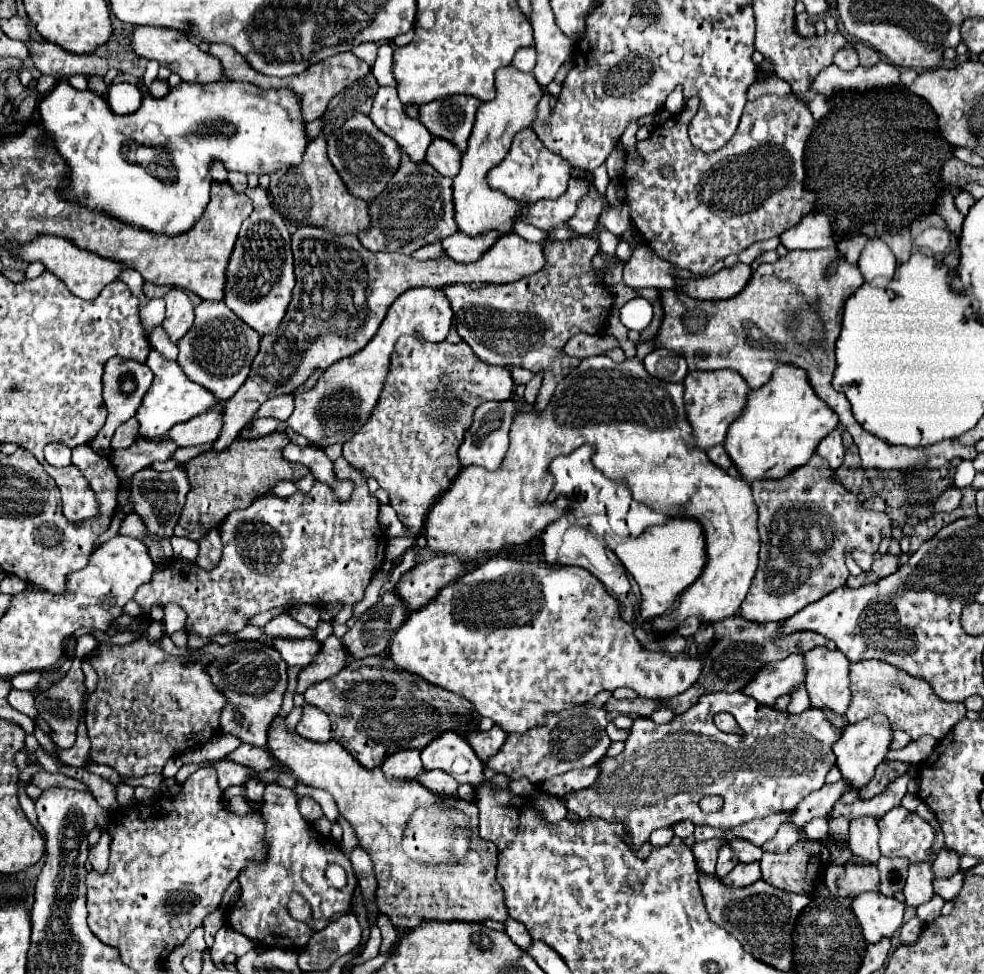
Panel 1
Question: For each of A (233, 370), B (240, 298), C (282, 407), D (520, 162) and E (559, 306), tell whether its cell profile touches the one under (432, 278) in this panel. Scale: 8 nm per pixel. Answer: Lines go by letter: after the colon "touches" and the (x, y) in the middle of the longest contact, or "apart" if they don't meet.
A: touches (249, 372)
B: touches (292, 291)
C: touches (271, 398)
D: apart
E: touches (503, 282)

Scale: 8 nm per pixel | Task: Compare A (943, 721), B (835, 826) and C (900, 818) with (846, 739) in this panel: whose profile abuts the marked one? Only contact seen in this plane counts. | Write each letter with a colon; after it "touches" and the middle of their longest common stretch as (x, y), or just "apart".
A: touches (873, 714)
B: apart
C: apart

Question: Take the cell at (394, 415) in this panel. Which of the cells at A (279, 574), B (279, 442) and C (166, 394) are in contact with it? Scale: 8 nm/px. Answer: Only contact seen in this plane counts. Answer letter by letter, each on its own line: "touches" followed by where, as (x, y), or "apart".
A: touches (354, 466)
B: apart
C: apart

